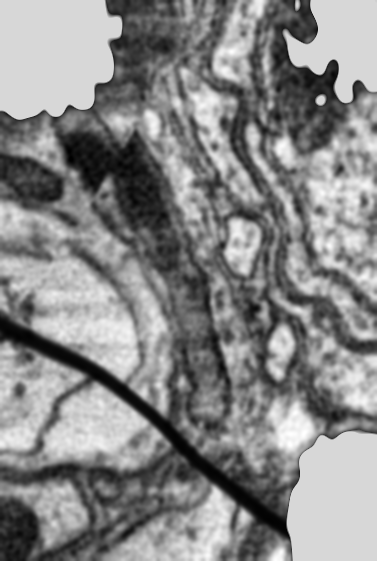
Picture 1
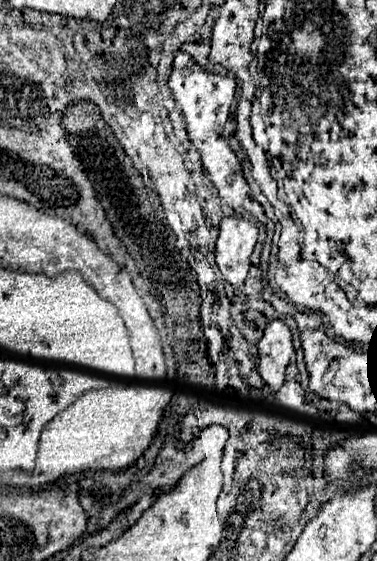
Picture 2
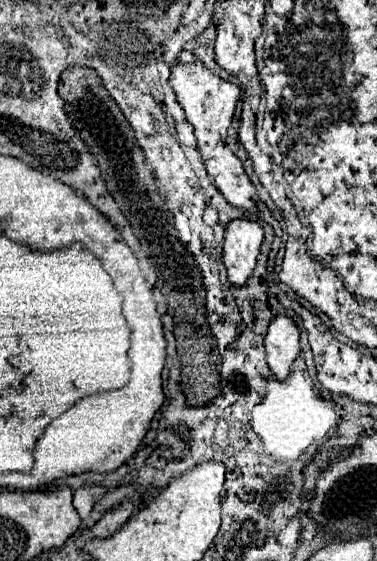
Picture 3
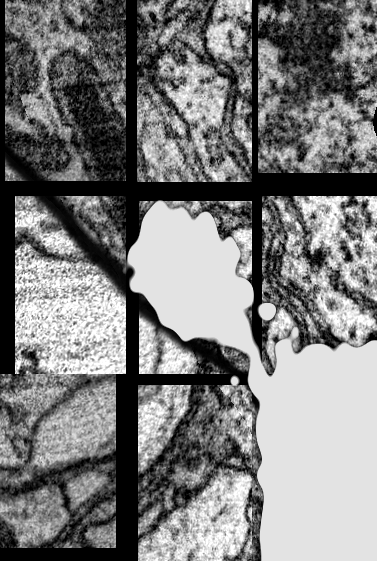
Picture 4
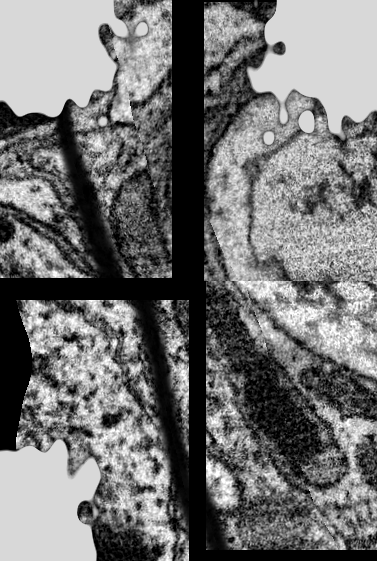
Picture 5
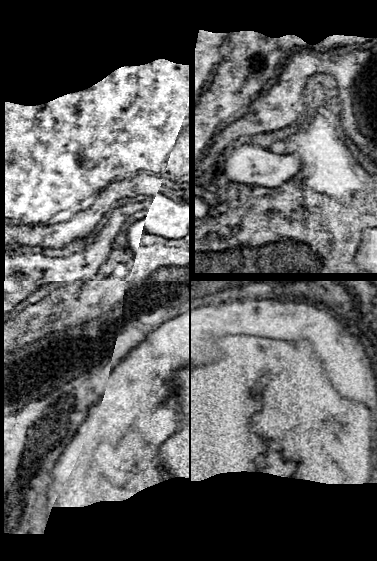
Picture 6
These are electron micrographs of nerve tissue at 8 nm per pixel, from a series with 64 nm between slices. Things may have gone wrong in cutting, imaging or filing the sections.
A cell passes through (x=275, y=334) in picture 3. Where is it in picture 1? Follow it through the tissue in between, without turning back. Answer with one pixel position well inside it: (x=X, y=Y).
(x=281, y=348)

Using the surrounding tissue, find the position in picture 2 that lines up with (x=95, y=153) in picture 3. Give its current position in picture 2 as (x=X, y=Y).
(x=94, y=186)

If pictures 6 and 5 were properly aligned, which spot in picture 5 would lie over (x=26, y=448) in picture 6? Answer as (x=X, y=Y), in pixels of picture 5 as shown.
(x=365, y=414)

